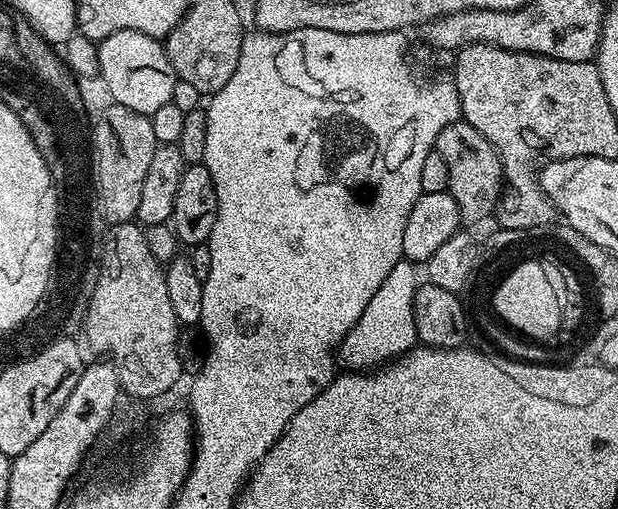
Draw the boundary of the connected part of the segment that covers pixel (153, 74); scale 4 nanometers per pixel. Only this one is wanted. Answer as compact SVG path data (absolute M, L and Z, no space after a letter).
M114 30L106 38L97 43L98 71L106 90L111 94L113 101L124 108L132 108L132 112L140 112L153 116L158 108L172 102L172 88L176 88L179 77L175 74L172 64L166 55L165 45L159 39L148 36L144 32L135 30Z

